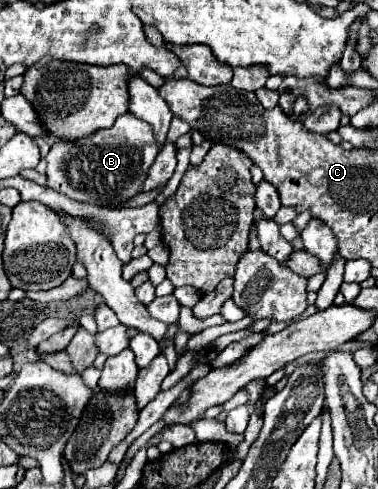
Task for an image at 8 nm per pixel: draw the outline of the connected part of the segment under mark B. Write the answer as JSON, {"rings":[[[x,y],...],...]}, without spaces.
{"rings":[[[127,112],[119,116],[111,128],[99,130],[99,134],[93,134],[91,138],[83,138],[83,142],[55,142],[47,154],[47,184],[77,202],[89,202],[103,208],[117,206],[139,192],[139,184],[143,184],[159,150],[153,128]]]}

